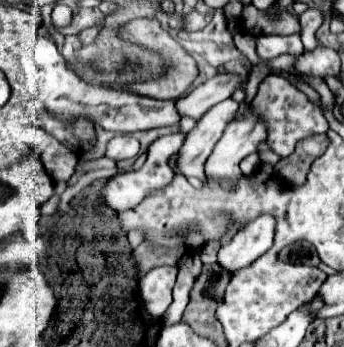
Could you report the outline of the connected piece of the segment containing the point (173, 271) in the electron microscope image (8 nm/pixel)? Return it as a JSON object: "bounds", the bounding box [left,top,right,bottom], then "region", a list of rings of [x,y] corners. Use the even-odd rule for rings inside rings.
{"bounds":[139,266,177,318],"region":[[[160,266],[151,269],[139,282],[139,295],[147,312],[161,318],[171,304],[171,290],[177,278],[177,266]]]}

